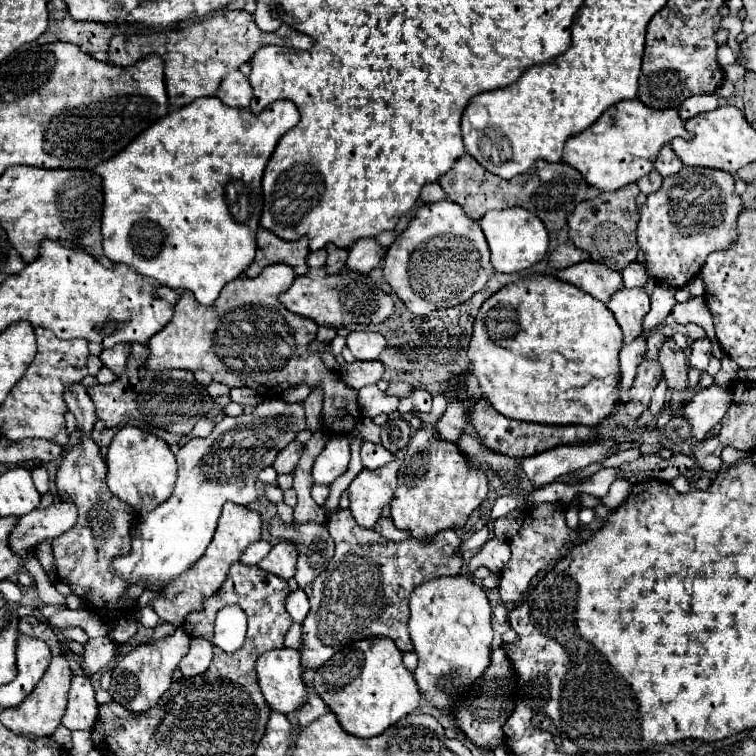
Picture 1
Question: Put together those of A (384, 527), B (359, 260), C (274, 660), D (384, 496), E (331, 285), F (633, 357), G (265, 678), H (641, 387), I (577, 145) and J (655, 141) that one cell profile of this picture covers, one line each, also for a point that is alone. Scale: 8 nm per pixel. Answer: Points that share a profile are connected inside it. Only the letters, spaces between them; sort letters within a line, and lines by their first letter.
A
B
C G
D
E
F
H
I J

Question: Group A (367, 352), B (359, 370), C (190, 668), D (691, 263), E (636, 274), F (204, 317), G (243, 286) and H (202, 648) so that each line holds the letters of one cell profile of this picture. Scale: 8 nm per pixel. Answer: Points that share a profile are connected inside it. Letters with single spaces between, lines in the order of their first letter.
A
B
C H
D
E
F G

